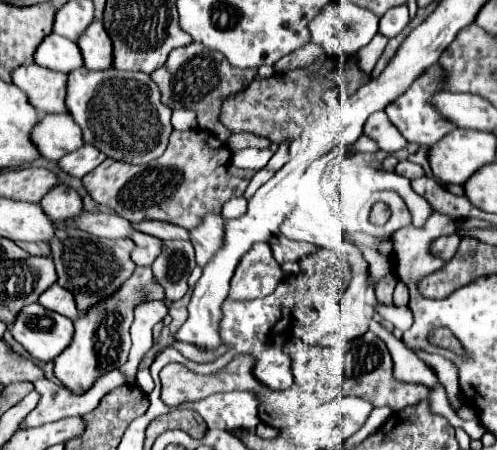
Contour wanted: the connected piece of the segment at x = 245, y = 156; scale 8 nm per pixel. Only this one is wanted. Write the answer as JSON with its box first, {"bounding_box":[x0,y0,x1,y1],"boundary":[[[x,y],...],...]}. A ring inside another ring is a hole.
{"bounding_box":[232,148,272,170],"boundary":[[[242,148],[240,152],[232,150],[232,164],[244,170],[262,170],[268,160],[272,158],[272,150],[256,150],[256,148]]]}

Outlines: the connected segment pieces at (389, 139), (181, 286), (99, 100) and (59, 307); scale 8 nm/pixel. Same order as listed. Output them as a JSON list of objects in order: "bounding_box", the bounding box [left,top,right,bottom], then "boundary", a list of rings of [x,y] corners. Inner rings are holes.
[{"bounding_box":[364,112,406,154],"boundary":[[[374,112],[366,124],[364,124],[364,134],[374,138],[380,146],[380,150],[392,154],[396,150],[402,150],[406,148],[406,140],[404,136],[398,132],[396,126],[392,126],[392,122],[388,120],[388,116],[384,112]]]},{"bounding_box":[152,240,194,300],"boundary":[[[166,240],[162,254],[152,264],[158,284],[166,290],[166,300],[180,300],[188,292],[188,276],[194,270],[194,248],[190,240]]]},{"bounding_box":[66,68,172,164],"boundary":[[[116,68],[94,72],[74,70],[68,74],[66,106],[84,132],[84,142],[96,146],[112,160],[148,164],[162,156],[172,134],[172,110],[162,104],[160,88],[144,72],[122,72]]]},{"bounding_box":[38,284,78,320],"boundary":[[[52,284],[38,300],[38,304],[42,304],[44,308],[52,310],[52,312],[58,312],[58,314],[64,314],[68,316],[70,320],[78,320],[78,310],[76,310],[76,302],[74,302],[74,296],[60,288],[58,284]]]}]

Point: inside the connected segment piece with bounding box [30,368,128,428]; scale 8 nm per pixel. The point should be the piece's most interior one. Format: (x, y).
(56, 402)

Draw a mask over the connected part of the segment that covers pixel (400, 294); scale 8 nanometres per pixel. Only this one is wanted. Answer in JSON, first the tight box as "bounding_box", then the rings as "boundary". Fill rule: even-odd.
{"bounding_box":[394,282,408,306],"boundary":[[[398,282],[396,290],[394,290],[394,306],[407,306],[408,299],[407,286],[404,286],[404,282]]]}

